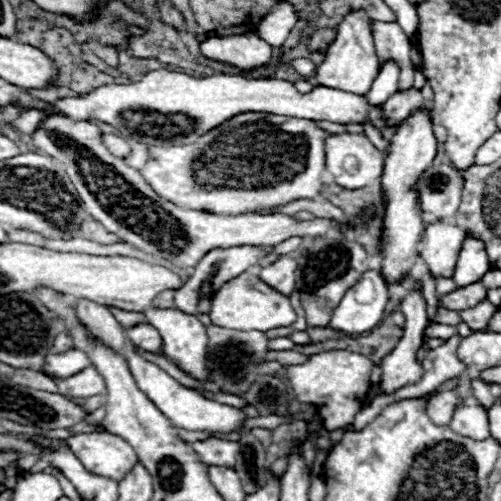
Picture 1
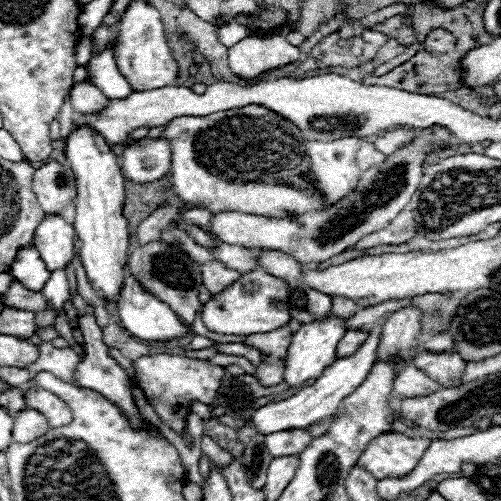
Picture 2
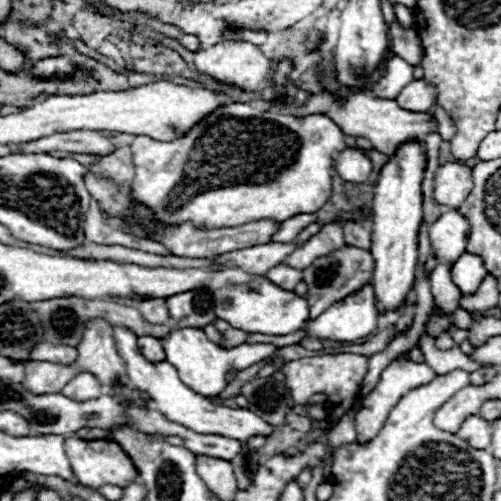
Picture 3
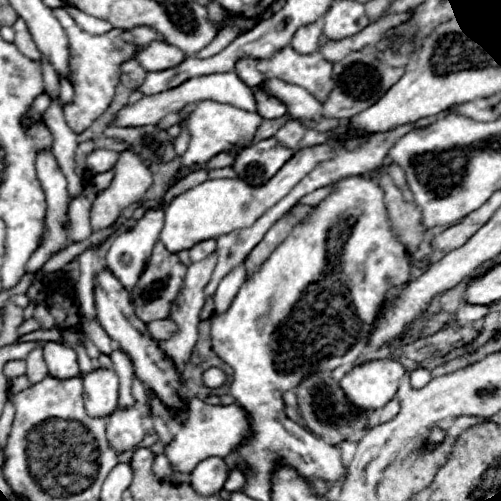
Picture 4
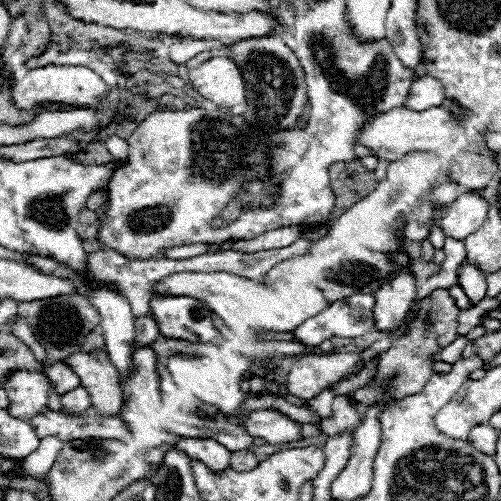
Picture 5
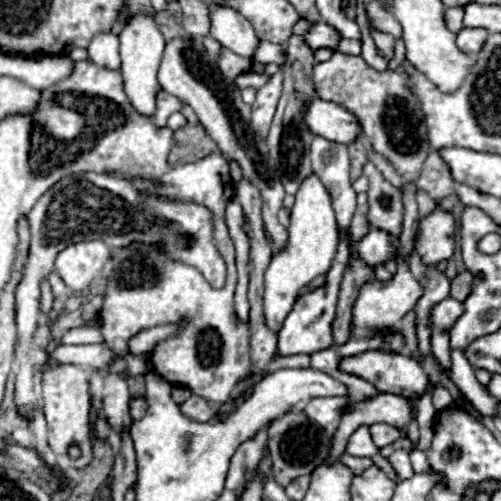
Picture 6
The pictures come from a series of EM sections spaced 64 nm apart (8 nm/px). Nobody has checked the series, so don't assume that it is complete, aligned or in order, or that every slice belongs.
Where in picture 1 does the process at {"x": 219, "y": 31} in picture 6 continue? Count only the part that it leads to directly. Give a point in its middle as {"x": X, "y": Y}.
{"x": 442, "y": 241}

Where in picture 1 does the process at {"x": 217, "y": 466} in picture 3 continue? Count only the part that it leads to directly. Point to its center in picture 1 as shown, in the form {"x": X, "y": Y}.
{"x": 226, "y": 481}

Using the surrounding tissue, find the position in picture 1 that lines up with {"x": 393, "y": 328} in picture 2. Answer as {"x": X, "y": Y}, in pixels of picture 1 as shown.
{"x": 107, "y": 331}

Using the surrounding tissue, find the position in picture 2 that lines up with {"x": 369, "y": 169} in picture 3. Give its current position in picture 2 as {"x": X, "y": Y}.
{"x": 130, "y": 167}

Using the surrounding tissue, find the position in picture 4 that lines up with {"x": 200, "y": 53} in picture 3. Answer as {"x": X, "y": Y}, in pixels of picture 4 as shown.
{"x": 404, "y": 379}

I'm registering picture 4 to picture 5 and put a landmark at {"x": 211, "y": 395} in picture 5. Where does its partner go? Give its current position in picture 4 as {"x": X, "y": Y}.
{"x": 199, "y": 107}

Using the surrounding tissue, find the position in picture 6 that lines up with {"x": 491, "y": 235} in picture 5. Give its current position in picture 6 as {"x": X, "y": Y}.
{"x": 262, "y": 14}

